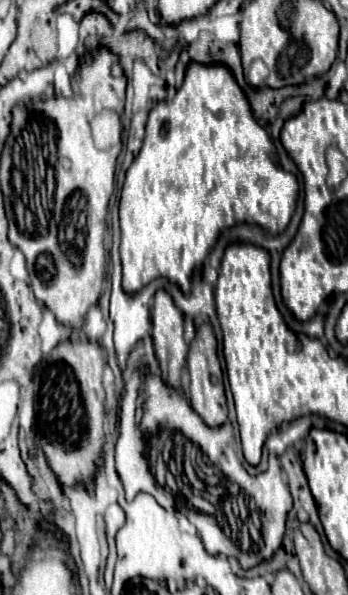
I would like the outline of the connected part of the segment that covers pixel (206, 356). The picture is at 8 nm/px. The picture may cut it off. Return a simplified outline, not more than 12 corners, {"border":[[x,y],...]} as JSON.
{"border":[[210,323],[190,343],[190,401],[208,425],[228,417]]}

